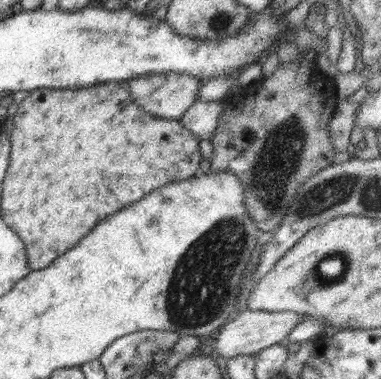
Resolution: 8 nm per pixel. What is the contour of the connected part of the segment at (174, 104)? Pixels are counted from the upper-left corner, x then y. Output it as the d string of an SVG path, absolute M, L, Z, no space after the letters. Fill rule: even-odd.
M149 73L123 83L131 99L149 114L156 117L181 120L185 111L198 99L202 82L185 73Z

